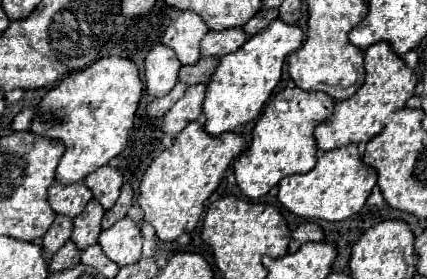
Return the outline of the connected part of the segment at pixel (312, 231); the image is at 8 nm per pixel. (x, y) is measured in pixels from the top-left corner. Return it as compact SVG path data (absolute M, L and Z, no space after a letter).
M304 222L292 232L288 252L296 252L306 242L322 242L322 240L324 240L322 228L318 224L314 224L314 222Z

